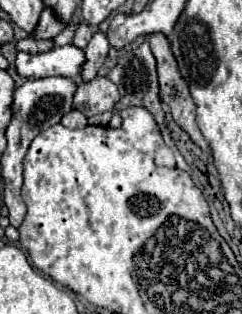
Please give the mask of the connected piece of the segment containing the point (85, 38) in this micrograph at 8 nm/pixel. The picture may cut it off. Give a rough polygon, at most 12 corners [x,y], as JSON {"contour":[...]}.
{"contour":[[79,22],[73,44],[85,48],[91,40],[89,24]]}

